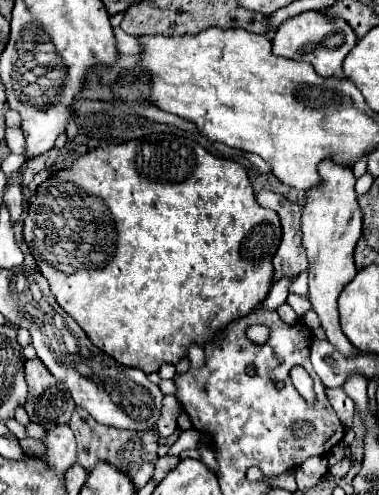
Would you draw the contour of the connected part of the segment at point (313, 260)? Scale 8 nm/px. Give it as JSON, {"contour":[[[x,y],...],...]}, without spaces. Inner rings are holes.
{"contour":[[[328,157],[318,165],[318,175],[320,183],[306,191],[300,223],[302,245],[308,255],[308,299],[312,303],[312,309],[318,313],[322,327],[326,329],[328,341],[336,345],[336,349],[344,355],[356,355],[358,351],[352,347],[348,337],[344,337],[338,323],[338,297],[348,281],[352,281],[358,273],[354,265],[354,249],[362,235],[362,211],[354,191],[356,177],[352,173],[352,167],[344,167],[336,161],[332,163],[332,159]]]}

